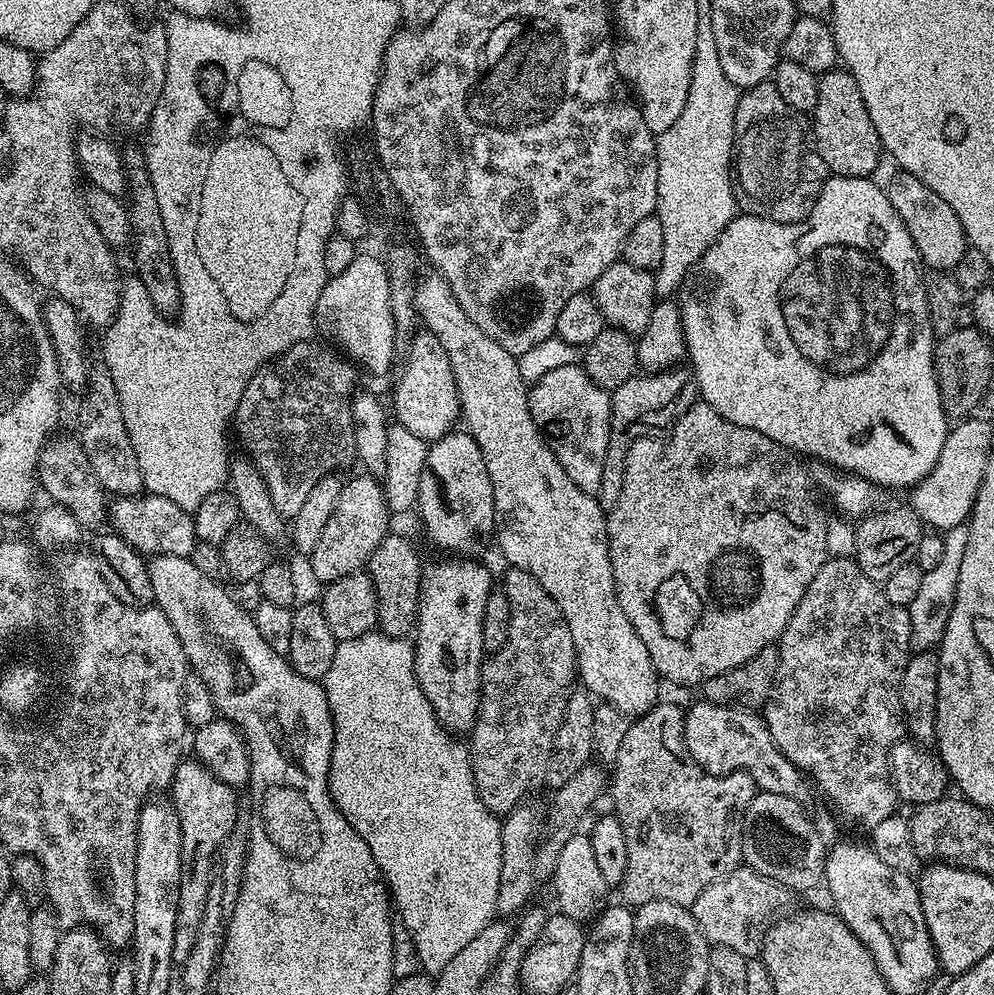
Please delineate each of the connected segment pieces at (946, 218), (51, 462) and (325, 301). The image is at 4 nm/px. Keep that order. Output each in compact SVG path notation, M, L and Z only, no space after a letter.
M903 170L897 173L886 183L890 206L898 210L898 218L902 218L906 230L910 230L910 238L914 238L914 246L918 246L921 260L929 269L942 272L956 269L958 262L962 262L962 254L970 247L968 236L962 230L962 222L958 222L958 214L954 214L953 208L944 199L938 198L926 182L918 182L914 174Z
M75 435L64 436L61 440L49 439L40 451L40 467L38 469L38 484L49 496L53 505L70 510L81 529L105 527L110 516L110 508L104 504L106 489L98 482L98 474L94 474L94 466L90 466L90 458L80 445Z
M357 254L354 262L342 270L342 274L329 276L322 290L322 298L318 298L316 307L316 322L321 333L329 336L331 343L349 361L355 362L361 369L373 372L376 376L384 376L392 368L392 355L398 351L396 343L396 327L394 326L394 314L390 310L390 278L388 277L388 265L383 259L376 256L364 256Z

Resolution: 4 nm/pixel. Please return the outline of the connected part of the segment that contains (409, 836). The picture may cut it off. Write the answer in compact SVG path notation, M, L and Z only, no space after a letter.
M377 630L362 634L362 638L339 641L334 650L334 662L330 662L330 670L326 670L322 683L336 723L336 745L332 751L332 769L328 775L328 786L332 790L336 804L340 807L340 812L362 834L362 838L370 846L380 866L380 871L384 873L399 921L403 928L412 935L412 941L416 943L416 953L420 959L421 969L435 978L442 970L446 970L446 965L473 938L478 938L478 934L482 934L485 926L491 924L497 915L498 888L502 878L501 817L488 809L478 794L469 749L465 745L463 748L462 745L452 741L455 740L453 733L440 723L435 709L432 708L426 694L422 692L422 686L416 677L416 646L411 639L388 636Z

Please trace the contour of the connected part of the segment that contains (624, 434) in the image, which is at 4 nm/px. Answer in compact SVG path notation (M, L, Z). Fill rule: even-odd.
M687 367L667 368L664 372L637 374L630 382L622 382L612 397L612 421L610 422L610 442L606 450L606 466L602 466L602 486L598 493L600 505L611 510L622 494L624 463L628 457L628 447L643 436L651 436L667 429L680 419L680 415L690 410L698 400L696 377Z

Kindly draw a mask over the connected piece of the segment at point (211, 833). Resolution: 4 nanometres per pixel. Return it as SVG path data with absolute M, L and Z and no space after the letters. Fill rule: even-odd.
M185 758L180 761L170 785L170 803L175 808L182 826L182 842L185 849L190 850L190 867L186 872L184 887L180 890L180 909L174 934L172 959L182 962L194 950L196 932L200 929L204 914L204 903L208 901L210 885L208 879L214 876L214 862L223 849L225 840L234 830L238 822L236 816L237 789L222 782L209 768L205 768L195 758Z

